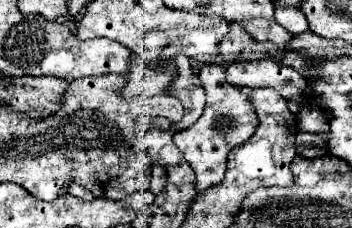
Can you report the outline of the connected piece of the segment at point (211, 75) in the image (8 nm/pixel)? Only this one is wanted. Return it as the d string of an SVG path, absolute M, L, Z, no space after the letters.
M210 63L204 65L198 73L202 87L206 91L206 107L200 119L190 127L174 133L174 145L182 151L184 159L190 163L190 167L196 173L196 193L204 193L204 189L210 189L212 185L220 183L224 179L226 169L226 157L232 147L242 145L250 139L250 135L256 131L256 113L250 105L250 101L240 93L238 87L230 85L224 75L224 65Z

